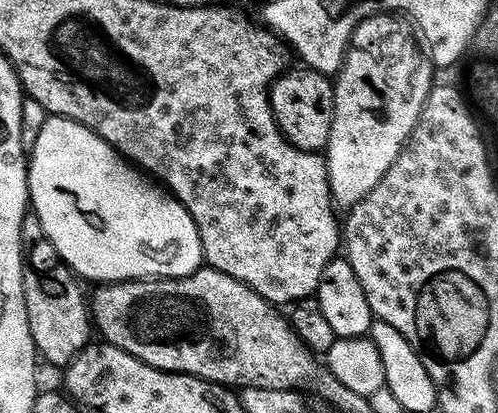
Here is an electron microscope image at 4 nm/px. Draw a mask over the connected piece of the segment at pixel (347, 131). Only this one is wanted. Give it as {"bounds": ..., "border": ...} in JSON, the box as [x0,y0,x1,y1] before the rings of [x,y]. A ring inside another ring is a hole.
{"bounds":[324,40,434,209],"border":[[[349,40],[333,82],[333,123],[324,149],[335,206],[348,209],[364,198],[390,168],[418,123],[434,81],[418,47],[412,51],[410,61],[410,67],[398,67],[390,59],[372,55]]]}

